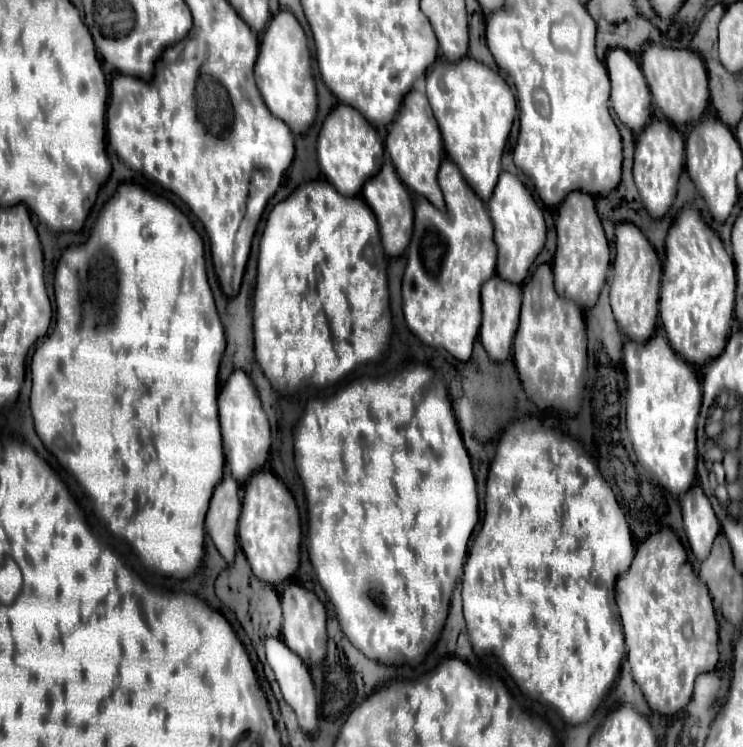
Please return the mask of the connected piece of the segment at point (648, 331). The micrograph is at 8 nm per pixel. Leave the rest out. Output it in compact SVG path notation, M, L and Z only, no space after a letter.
M623 221L615 229L615 261L611 277L611 307L619 329L633 341L647 341L657 327L659 313L659 285L661 285L661 261L655 247L647 241L639 227Z

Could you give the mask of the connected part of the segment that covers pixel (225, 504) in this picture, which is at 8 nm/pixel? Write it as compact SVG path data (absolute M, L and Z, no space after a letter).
M225 477L213 491L205 519L205 531L209 533L217 551L223 555L227 563L233 563L235 557L239 511L241 511L239 483L231 477Z

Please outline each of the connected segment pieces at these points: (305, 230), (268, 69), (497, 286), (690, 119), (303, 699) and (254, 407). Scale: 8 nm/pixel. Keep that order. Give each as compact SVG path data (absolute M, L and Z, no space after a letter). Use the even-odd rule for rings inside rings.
M309 181L299 185L283 203L269 213L261 243L259 243L259 267L257 267L257 287L253 299L253 329L255 329L255 357L267 379L277 391L295 391L303 381L311 381L315 385L333 385L337 377L345 377L355 365L365 361L375 361L385 349L391 333L391 317L389 317L389 291L387 291L387 257L381 249L379 227L375 223L375 215L361 197L343 197L331 187L327 181ZM327 267L327 309L319 307L319 281L323 279L323 269Z
M279 11L271 17L271 23L267 23L267 31L263 31L259 43L255 83L269 111L283 119L293 133L305 133L311 127L317 115L317 91L311 75L311 53L307 39L293 13Z
M493 275L481 287L481 303L483 303L483 321L479 329L479 339L493 361L505 361L511 355L511 343L519 325L519 311L521 311L521 287L517 283L507 283Z
M647 47L641 53L641 69L649 83L655 105L669 121L673 121L675 125L683 125L695 123L703 117L709 103L709 87L703 59L699 59L695 51L671 47Z
M281 637L265 639L267 661L281 687L283 699L297 713L297 721L303 731L317 731L317 699L315 687L307 665L285 645Z
M235 369L219 391L219 419L227 465L237 481L245 481L253 471L265 467L271 447L271 431L257 389L243 369Z

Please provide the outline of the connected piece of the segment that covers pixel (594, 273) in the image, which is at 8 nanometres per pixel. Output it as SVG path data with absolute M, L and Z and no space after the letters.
M573 191L563 199L557 207L557 251L553 259L553 275L555 275L555 291L575 301L581 309L589 309L595 305L601 287L605 285L609 271L609 245L603 233L603 225L595 211L595 199L583 191Z

